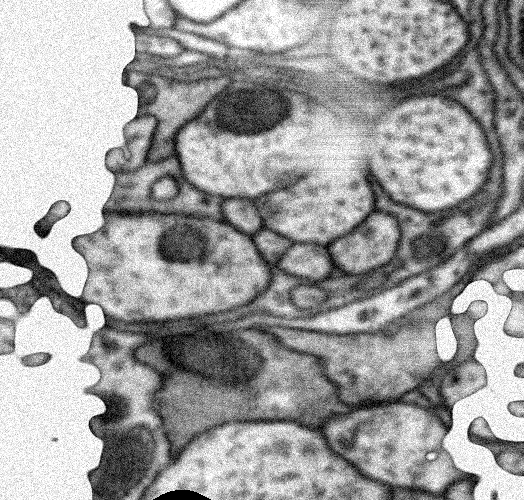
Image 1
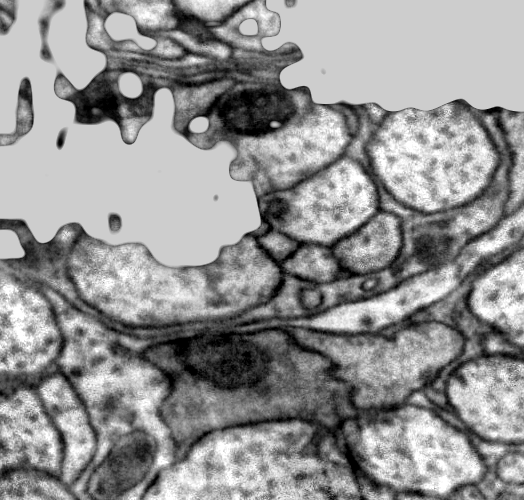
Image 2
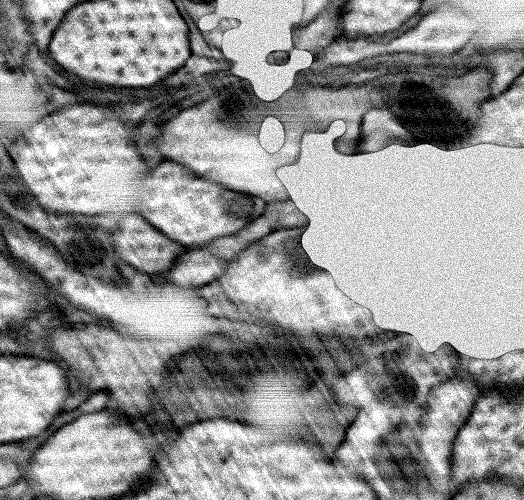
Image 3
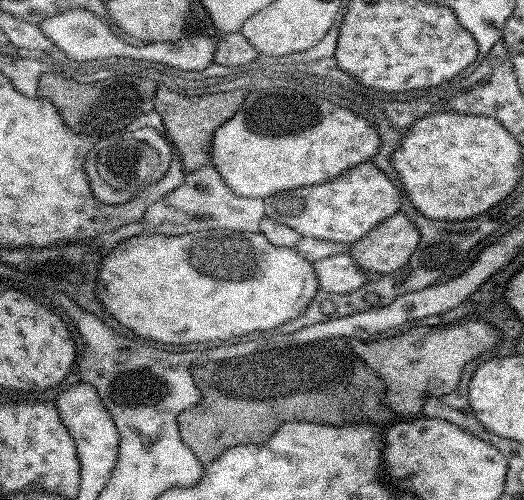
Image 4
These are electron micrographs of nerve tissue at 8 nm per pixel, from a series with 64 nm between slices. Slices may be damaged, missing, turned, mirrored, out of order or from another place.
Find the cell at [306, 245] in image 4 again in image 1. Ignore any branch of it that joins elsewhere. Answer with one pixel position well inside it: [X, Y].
[271, 247]

